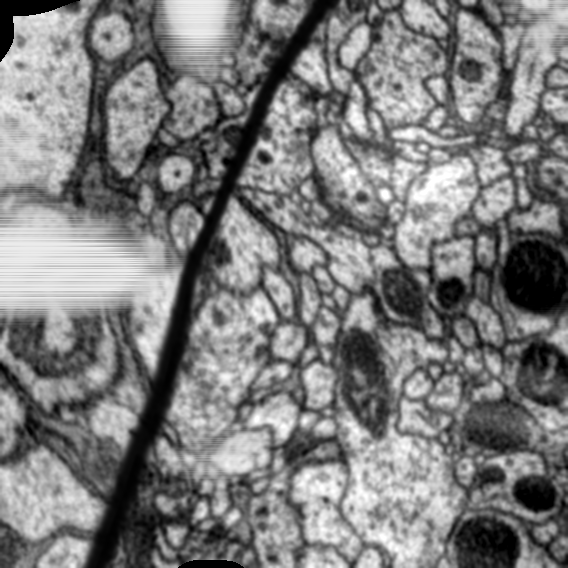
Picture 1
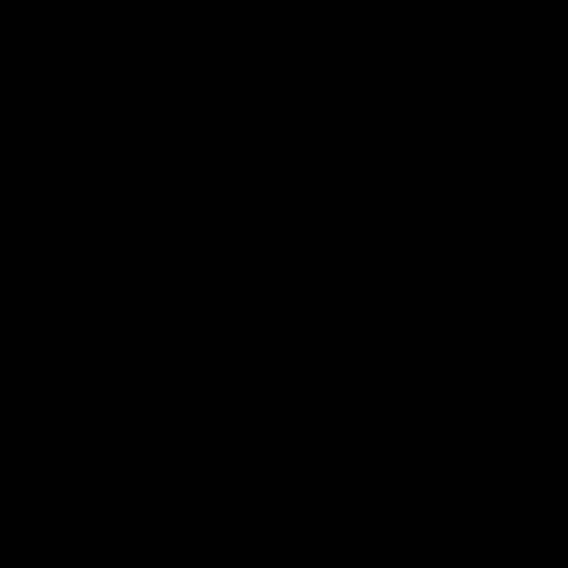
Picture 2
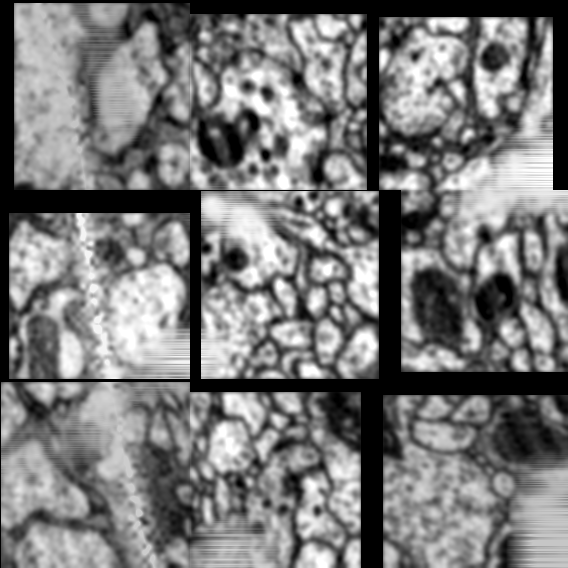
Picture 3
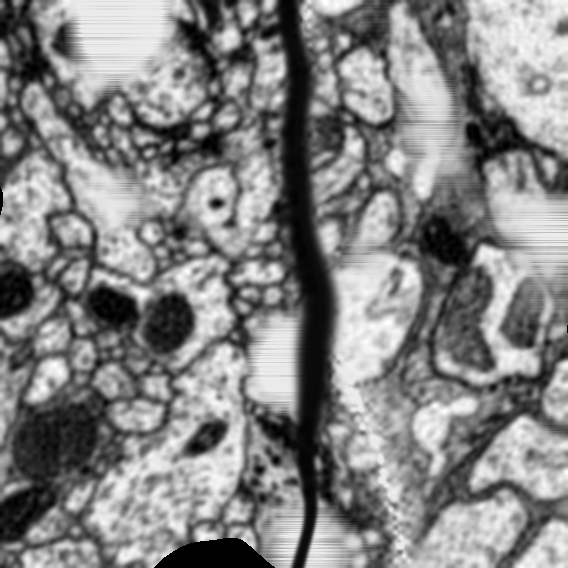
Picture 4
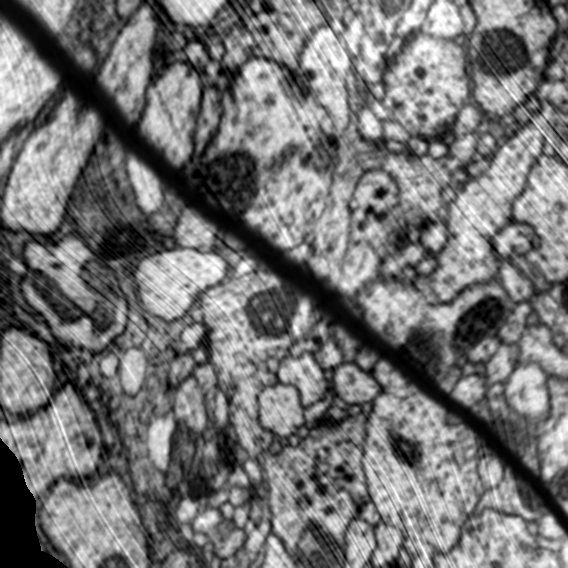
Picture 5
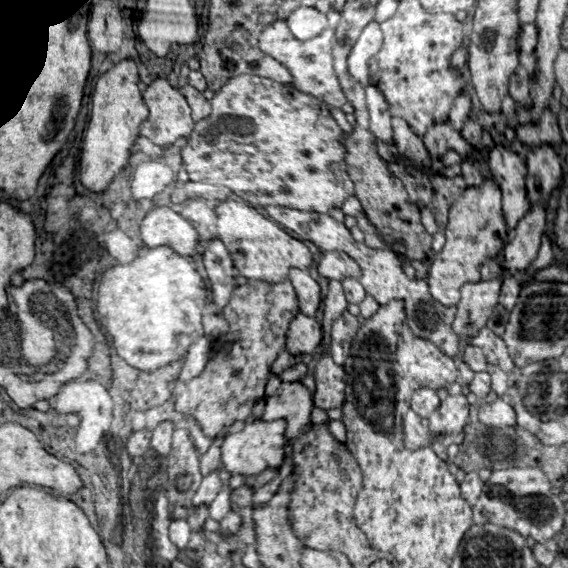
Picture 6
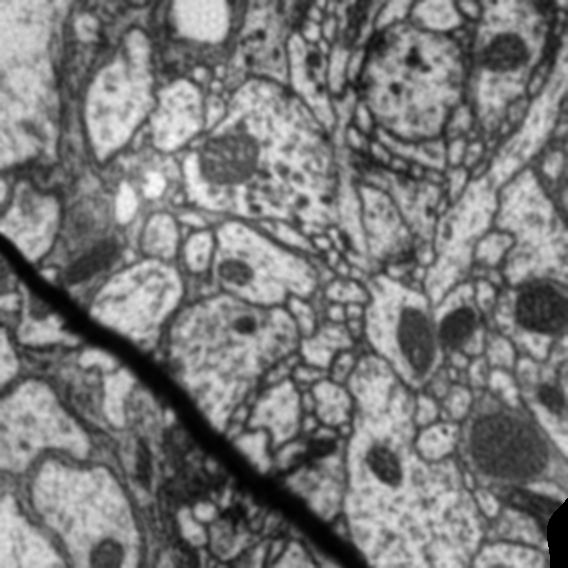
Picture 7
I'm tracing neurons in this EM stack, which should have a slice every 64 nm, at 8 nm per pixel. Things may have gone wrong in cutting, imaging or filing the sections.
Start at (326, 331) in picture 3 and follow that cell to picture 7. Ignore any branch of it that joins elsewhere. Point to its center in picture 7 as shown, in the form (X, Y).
(344, 364)

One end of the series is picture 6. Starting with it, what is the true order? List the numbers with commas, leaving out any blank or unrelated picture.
6, 1, 3, 7, 4, 5

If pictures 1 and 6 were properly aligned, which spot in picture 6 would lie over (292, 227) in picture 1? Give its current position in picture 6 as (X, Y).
(332, 243)

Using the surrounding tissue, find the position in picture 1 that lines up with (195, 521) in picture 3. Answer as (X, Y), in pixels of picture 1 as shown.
(190, 513)

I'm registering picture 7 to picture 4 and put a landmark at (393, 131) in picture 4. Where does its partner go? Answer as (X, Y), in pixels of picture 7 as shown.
(155, 154)

